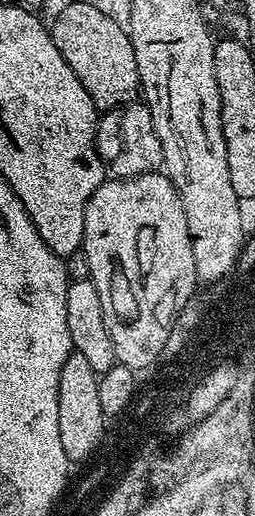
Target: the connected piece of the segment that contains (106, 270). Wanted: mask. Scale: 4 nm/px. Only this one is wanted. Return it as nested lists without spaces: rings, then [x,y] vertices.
[[[160,170],[148,171],[142,175],[133,175],[130,179],[120,177],[106,178],[91,193],[85,210],[85,241],[83,250],[89,266],[89,278],[95,285],[95,293],[99,293],[99,301],[103,304],[103,321],[107,321],[107,333],[111,333],[111,345],[115,345],[115,357],[122,367],[129,367],[132,371],[144,372],[144,367],[149,367],[160,360],[163,353],[163,345],[167,342],[168,334],[171,333],[173,322],[177,315],[194,298],[196,287],[199,287],[197,270],[195,269],[195,253],[191,249],[191,233],[187,229],[187,213],[183,213],[183,205],[179,201],[179,193],[169,176]]]

